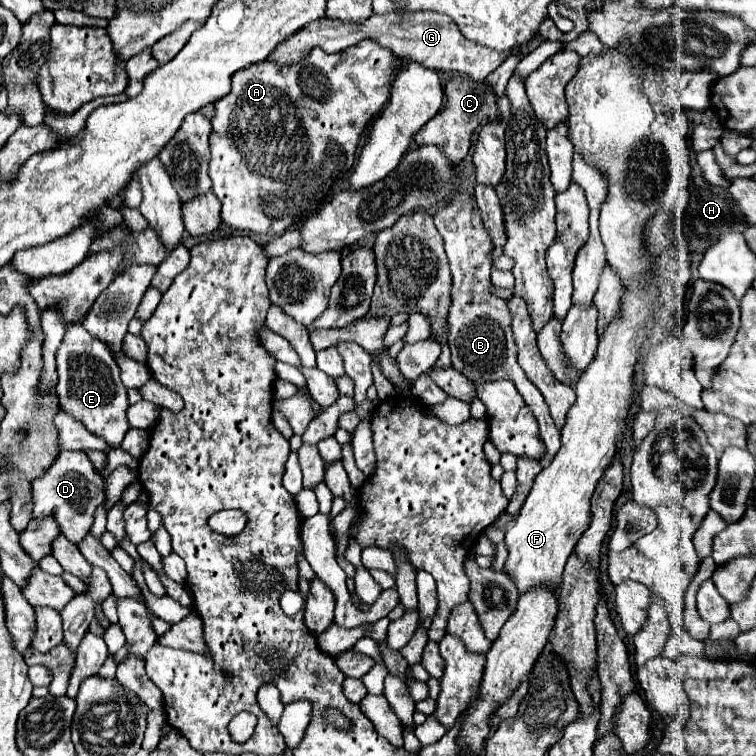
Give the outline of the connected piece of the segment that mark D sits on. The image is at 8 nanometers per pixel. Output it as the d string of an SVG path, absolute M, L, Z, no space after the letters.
M60 451L52 467L32 481L32 519L44 519L44 515L54 513L62 535L72 543L78 543L90 531L94 509L100 501L104 501L102 479L84 451Z

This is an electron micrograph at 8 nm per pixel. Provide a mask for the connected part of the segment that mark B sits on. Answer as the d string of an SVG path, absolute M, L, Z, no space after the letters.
M456 193L452 201L434 215L438 233L444 239L450 273L452 273L452 303L448 309L448 341L452 349L452 367L464 373L470 381L512 379L524 397L528 409L534 413L540 429L540 439L546 445L544 461L548 463L560 449L560 433L548 413L542 393L528 381L516 363L516 343L510 331L510 313L504 299L490 293L490 251L492 243L482 227L480 211L468 193Z

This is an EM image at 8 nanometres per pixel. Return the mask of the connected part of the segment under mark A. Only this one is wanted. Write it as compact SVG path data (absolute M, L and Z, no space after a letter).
M366 39L336 55L314 47L292 67L276 67L276 63L268 63L266 59L244 71L236 71L232 75L232 91L214 103L210 135L212 161L208 173L212 191L222 203L222 223L236 231L282 235L298 217L318 205L318 195L322 205L330 187L354 165L364 129L388 101L396 61L390 49Z

